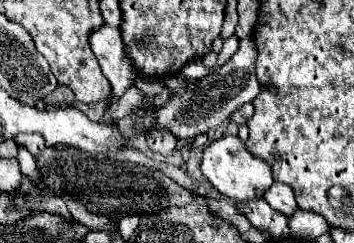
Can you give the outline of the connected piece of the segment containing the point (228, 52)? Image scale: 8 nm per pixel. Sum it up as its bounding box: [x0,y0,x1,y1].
[214,35,240,73]

